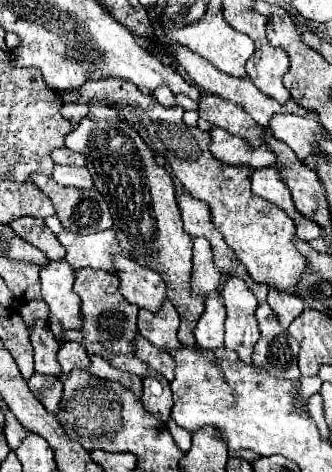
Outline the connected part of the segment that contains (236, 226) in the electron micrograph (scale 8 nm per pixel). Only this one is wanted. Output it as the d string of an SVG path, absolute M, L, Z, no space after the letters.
M109 77L101 81L87 81L77 89L81 95L79 103L91 101L91 97L115 99L117 111L123 121L133 125L141 137L149 143L149 137L159 137L159 147L165 149L165 159L173 167L177 179L183 183L185 191L195 199L201 199L211 209L211 219L217 231L225 237L227 245L235 251L237 259L247 267L253 281L261 285L275 287L279 293L299 295L297 285L301 275L307 271L307 259L295 247L295 223L277 205L263 197L251 193L251 169L249 165L227 165L209 151L209 131L201 131L197 125L189 127L183 121L183 107L167 109L157 103L157 99L143 95L129 81Z

